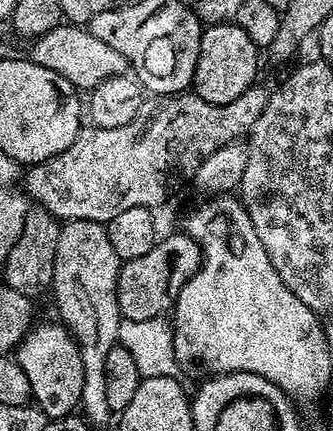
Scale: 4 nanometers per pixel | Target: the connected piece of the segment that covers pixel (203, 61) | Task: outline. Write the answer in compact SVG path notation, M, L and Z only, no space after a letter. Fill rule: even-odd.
M233 21L210 24L203 29L200 40L200 56L196 60L193 93L199 94L208 104L228 104L236 100L248 89L255 85L258 74L258 54L260 48L252 44L248 32Z

